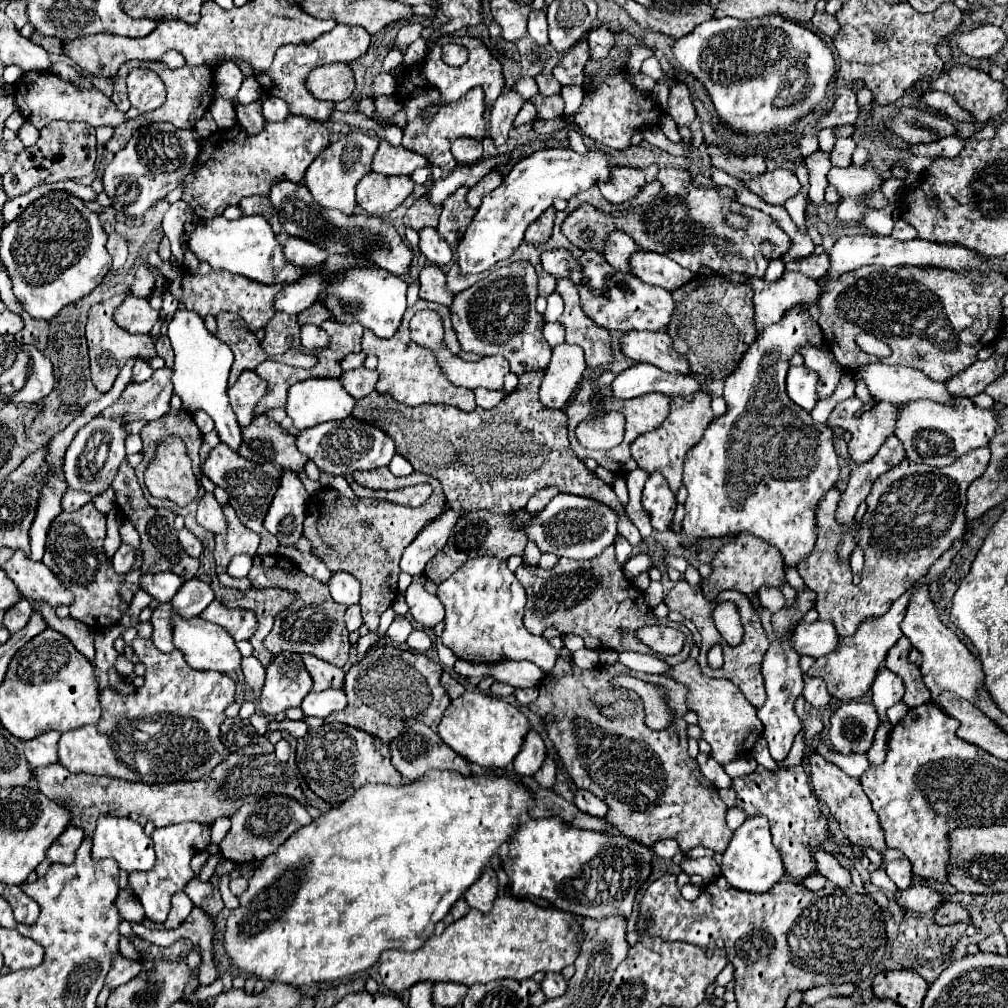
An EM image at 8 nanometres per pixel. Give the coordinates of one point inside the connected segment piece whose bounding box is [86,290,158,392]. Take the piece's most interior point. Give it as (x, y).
(110, 346)

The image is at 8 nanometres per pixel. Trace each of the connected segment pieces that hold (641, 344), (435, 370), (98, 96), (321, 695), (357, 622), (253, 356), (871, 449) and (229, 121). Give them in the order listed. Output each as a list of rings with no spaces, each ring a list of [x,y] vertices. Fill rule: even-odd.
[[[628,332],[622,338],[622,352],[636,362],[652,364],[664,372],[692,374],[688,360],[674,350],[668,332]]]
[[[418,300],[412,308],[408,308],[402,318],[402,324],[400,328],[396,330],[396,334],[392,338],[378,338],[372,334],[372,330],[364,330],[364,336],[362,336],[362,352],[364,354],[376,354],[378,358],[378,384],[376,384],[376,390],[378,392],[388,392],[392,394],[400,404],[406,404],[406,406],[420,406],[420,404],[448,404],[448,406],[456,406],[464,412],[472,412],[476,408],[474,404],[474,392],[468,390],[468,388],[456,388],[448,382],[448,378],[444,378],[446,374],[442,372],[440,364],[438,364],[438,358],[434,356],[432,350],[426,350],[422,346],[418,346],[416,342],[410,342],[410,320],[420,310],[424,308],[430,308],[434,312],[440,314],[442,318],[442,324],[444,324],[444,344],[446,348],[452,352],[452,354],[460,354],[462,348],[458,344],[458,338],[456,338],[456,332],[452,328],[452,322],[450,322],[450,310],[446,306],[440,306],[434,302],[424,302],[424,300]]]
[[[42,70],[22,74],[22,78],[14,84],[14,98],[20,114],[28,122],[32,122],[38,130],[52,120],[68,120],[68,122],[82,120],[88,122],[90,126],[112,126],[112,128],[126,120],[124,112],[118,110],[116,104],[108,96],[104,96],[98,88],[94,86],[90,90],[76,88],[74,84],[64,82],[60,76]]]
[[[324,690],[324,692],[308,692],[302,700],[304,716],[326,718],[332,712],[340,712],[346,708],[346,696],[342,690]]]
[[[352,604],[352,606],[348,606],[348,610],[346,610],[346,628],[350,630],[350,632],[354,632],[354,630],[358,630],[360,626],[362,626],[362,616],[360,616],[360,604]]]
[[[222,312],[216,316],[216,322],[216,336],[234,352],[234,364],[228,378],[230,388],[244,370],[254,370],[260,362],[264,362],[266,352],[262,350],[256,334],[246,326],[246,322],[242,322],[242,318],[238,318],[238,314]]]
[[[853,396],[853,401],[847,400],[836,404],[836,408],[832,410],[832,414],[830,414],[830,418],[828,418],[828,424],[830,424],[830,426],[840,426],[840,428],[844,428],[844,430],[848,430],[848,432],[851,433],[852,440],[850,440],[850,444],[848,444],[848,454],[850,454],[856,462],[866,462],[866,460],[870,460],[870,456],[874,456],[874,454],[878,452],[878,448],[886,442],[886,438],[894,434],[894,428],[896,428],[896,422],[898,422],[898,410],[902,408],[900,404],[878,402],[878,404],[874,406],[874,410],[866,410],[866,412],[858,418],[858,416],[855,416],[855,413],[863,406],[862,402],[856,398],[856,396]]]
[[[218,94],[214,96],[210,114],[214,116],[214,122],[218,124],[220,130],[230,130],[232,126],[236,126],[236,110],[232,102],[224,102],[224,98],[218,98]]]

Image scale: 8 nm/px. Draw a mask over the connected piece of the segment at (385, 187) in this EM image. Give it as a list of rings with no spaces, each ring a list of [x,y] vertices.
[[[378,172],[366,174],[356,186],[356,200],[370,216],[386,216],[400,206],[414,190],[410,176],[384,176]]]

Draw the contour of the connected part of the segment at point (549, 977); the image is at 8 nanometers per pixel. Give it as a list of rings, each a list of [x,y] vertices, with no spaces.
[[[554,972],[546,974],[546,978],[544,978],[544,982],[540,986],[542,986],[542,992],[546,994],[546,998],[560,998],[568,988],[562,974],[554,974]]]

